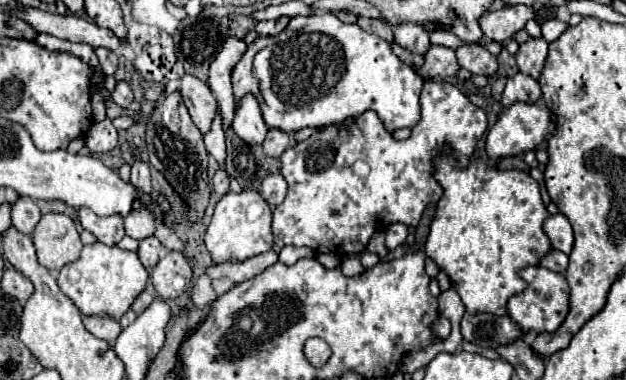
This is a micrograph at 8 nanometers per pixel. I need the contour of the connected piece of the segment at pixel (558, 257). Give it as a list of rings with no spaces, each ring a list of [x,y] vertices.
[[[551,251],[543,261],[541,261],[543,267],[555,271],[555,273],[565,273],[567,267],[569,267],[569,257],[563,253],[563,251]]]

